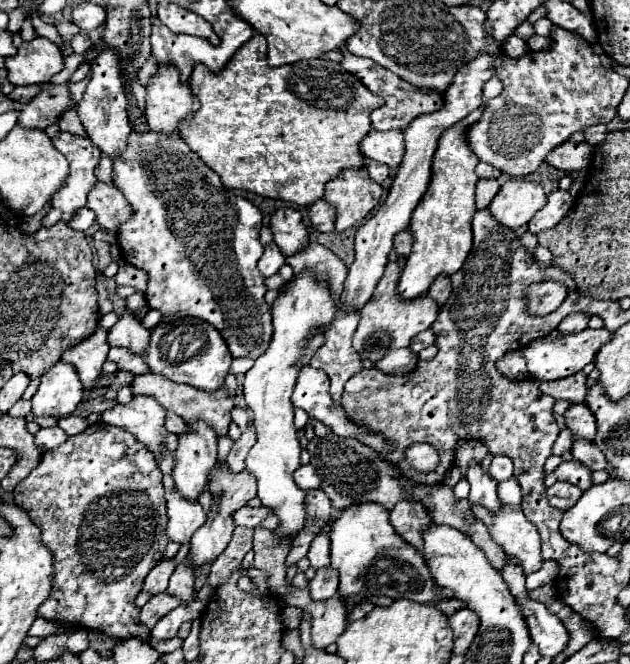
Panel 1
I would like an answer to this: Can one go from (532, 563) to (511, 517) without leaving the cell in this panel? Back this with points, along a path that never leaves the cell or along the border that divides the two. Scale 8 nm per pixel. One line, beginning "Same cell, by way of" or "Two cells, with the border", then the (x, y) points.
Same cell, by way of (534, 555)

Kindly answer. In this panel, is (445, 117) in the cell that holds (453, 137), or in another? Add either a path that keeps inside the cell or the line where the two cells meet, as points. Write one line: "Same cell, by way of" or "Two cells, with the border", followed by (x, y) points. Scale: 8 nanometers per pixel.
Two cells, with the border (434, 157), (440, 136), (448, 128), (460, 122), (460, 120), (465, 120), (466, 116), (469, 116), (470, 112), (473, 111)

